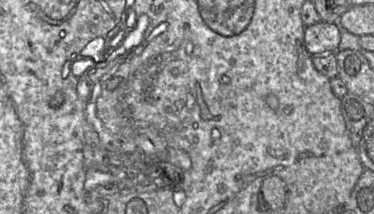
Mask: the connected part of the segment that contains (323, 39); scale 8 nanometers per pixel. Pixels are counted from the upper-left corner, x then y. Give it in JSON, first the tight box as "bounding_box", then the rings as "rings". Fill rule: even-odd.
{"bounding_box":[304,21,341,55],"rings":[[[320,21],[306,26],[304,34],[305,46],[314,55],[335,53],[341,41],[339,29],[335,23]]]}

